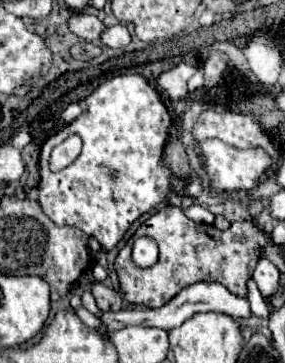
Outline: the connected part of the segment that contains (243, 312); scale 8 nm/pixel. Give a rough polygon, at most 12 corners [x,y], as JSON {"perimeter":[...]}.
{"perimeter":[[221,283],[183,287],[159,309],[103,313],[82,295],[109,331],[127,325],[173,329],[199,311],[251,317],[249,301]]}

